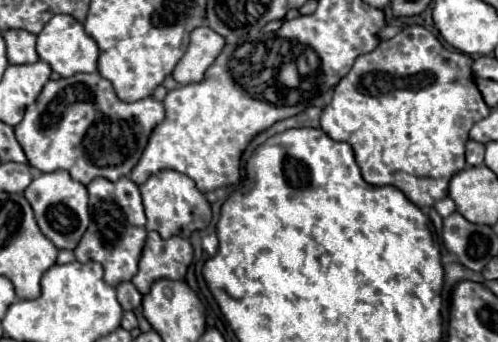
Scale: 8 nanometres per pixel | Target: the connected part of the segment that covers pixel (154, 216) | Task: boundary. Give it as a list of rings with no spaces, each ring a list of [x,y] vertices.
[[[173,170],[157,172],[145,184],[141,184],[139,190],[141,190],[141,196],[143,196],[143,206],[145,206],[145,216],[147,216],[145,228],[159,232],[163,240],[167,240],[171,236],[189,238],[191,232],[203,230],[211,222],[209,202],[195,188],[193,180],[185,174],[179,174],[179,172],[173,172]]]

